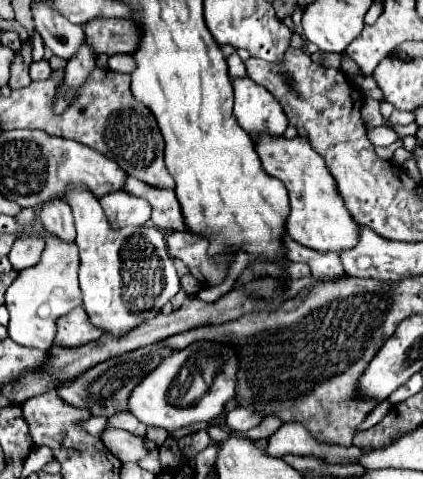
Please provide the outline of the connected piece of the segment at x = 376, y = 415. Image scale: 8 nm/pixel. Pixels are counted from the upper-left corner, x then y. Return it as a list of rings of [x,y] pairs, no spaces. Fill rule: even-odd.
[[[383,401],[383,403],[379,403],[369,415],[367,415],[367,419],[361,423],[361,427],[359,427],[359,431],[363,431],[363,429],[369,429],[369,427],[373,427],[373,425],[377,425],[387,413],[389,413],[389,409],[391,409],[391,403],[389,401]]]

